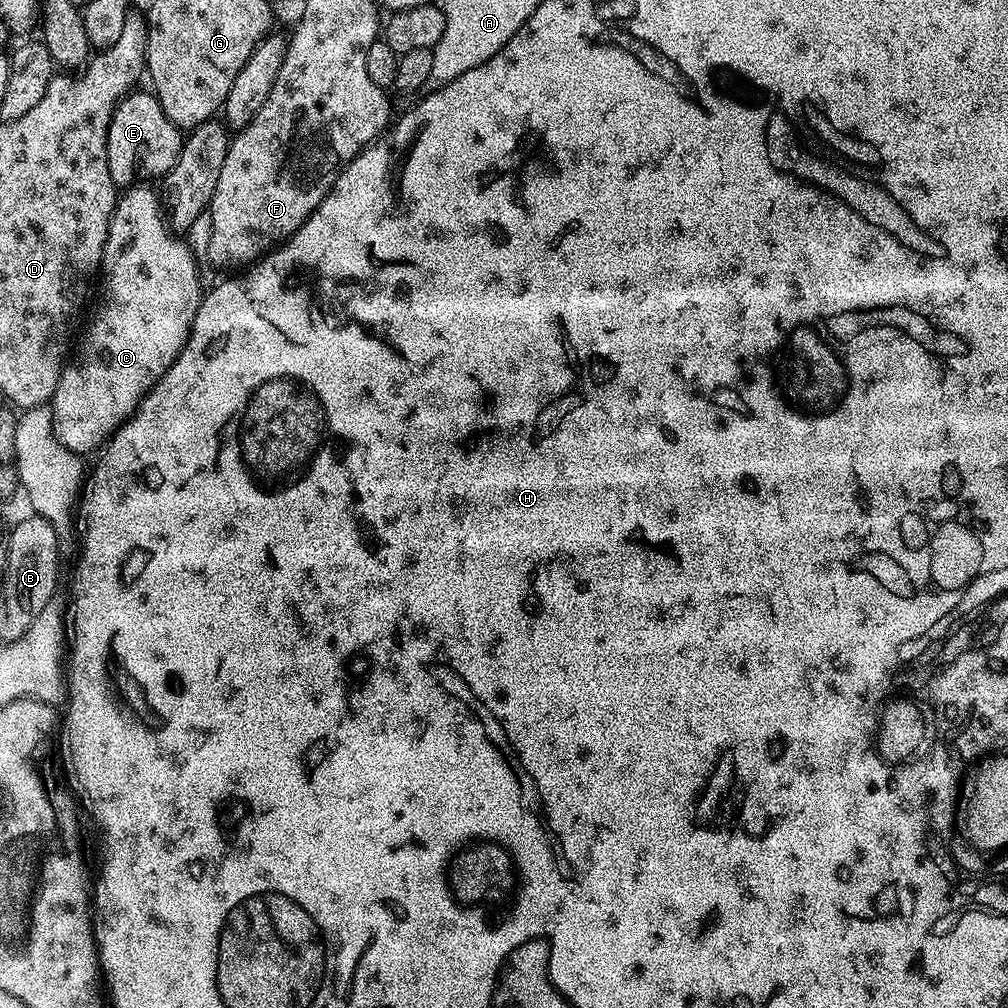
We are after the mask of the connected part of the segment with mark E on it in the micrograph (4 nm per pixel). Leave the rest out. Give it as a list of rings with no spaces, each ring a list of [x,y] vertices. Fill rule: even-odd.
[[[132,90],[118,101],[108,127],[106,158],[110,166],[110,178],[117,186],[148,182],[144,180],[151,176],[163,178],[174,166],[174,162],[178,162],[180,147],[184,145],[181,129],[170,122],[170,118],[166,118],[158,98],[151,91],[138,91]]]

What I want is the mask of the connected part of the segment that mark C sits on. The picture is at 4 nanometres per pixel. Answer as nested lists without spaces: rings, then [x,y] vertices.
[[[136,186],[119,197],[116,201],[116,208],[112,211],[110,218],[110,230],[108,231],[108,241],[104,247],[104,253],[100,259],[98,269],[99,275],[104,275],[104,285],[100,288],[100,300],[104,305],[100,312],[92,316],[92,321],[84,328],[84,344],[75,345],[74,358],[67,361],[66,367],[60,371],[60,385],[54,390],[50,401],[52,410],[52,425],[56,439],[62,442],[70,451],[77,454],[85,454],[93,448],[99,449],[109,435],[116,431],[117,427],[124,423],[125,419],[132,415],[133,411],[140,404],[140,399],[153,388],[164,376],[164,369],[172,365],[172,361],[178,358],[181,347],[188,341],[188,329],[191,328],[196,317],[196,305],[198,303],[198,292],[196,296],[196,256],[197,253],[190,247],[187,239],[172,240],[173,229],[166,223],[166,212],[161,201],[152,192],[147,192],[147,187]]]

